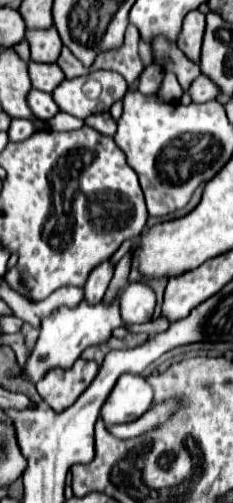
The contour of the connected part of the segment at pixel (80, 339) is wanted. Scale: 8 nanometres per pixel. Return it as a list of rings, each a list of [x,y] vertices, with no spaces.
[[[81,301],[75,309],[69,309],[69,307],[61,307],[57,311],[53,311],[49,317],[43,319],[41,323],[41,337],[37,339],[35,347],[31,349],[25,365],[21,367],[21,375],[23,379],[31,379],[31,383],[37,383],[41,379],[41,375],[45,375],[47,371],[55,369],[55,367],[61,367],[61,369],[67,369],[71,367],[79,355],[91,347],[91,345],[99,345],[99,343],[105,343],[109,337],[111,337],[111,331],[115,327],[125,327],[130,332],[142,333],[146,332],[150,334],[150,337],[154,337],[157,333],[161,333],[168,329],[170,323],[167,319],[161,317],[156,320],[140,325],[125,325],[121,321],[121,315],[119,315],[119,301],[113,301],[111,307],[105,307],[103,303],[99,305],[89,305],[85,301]]]

